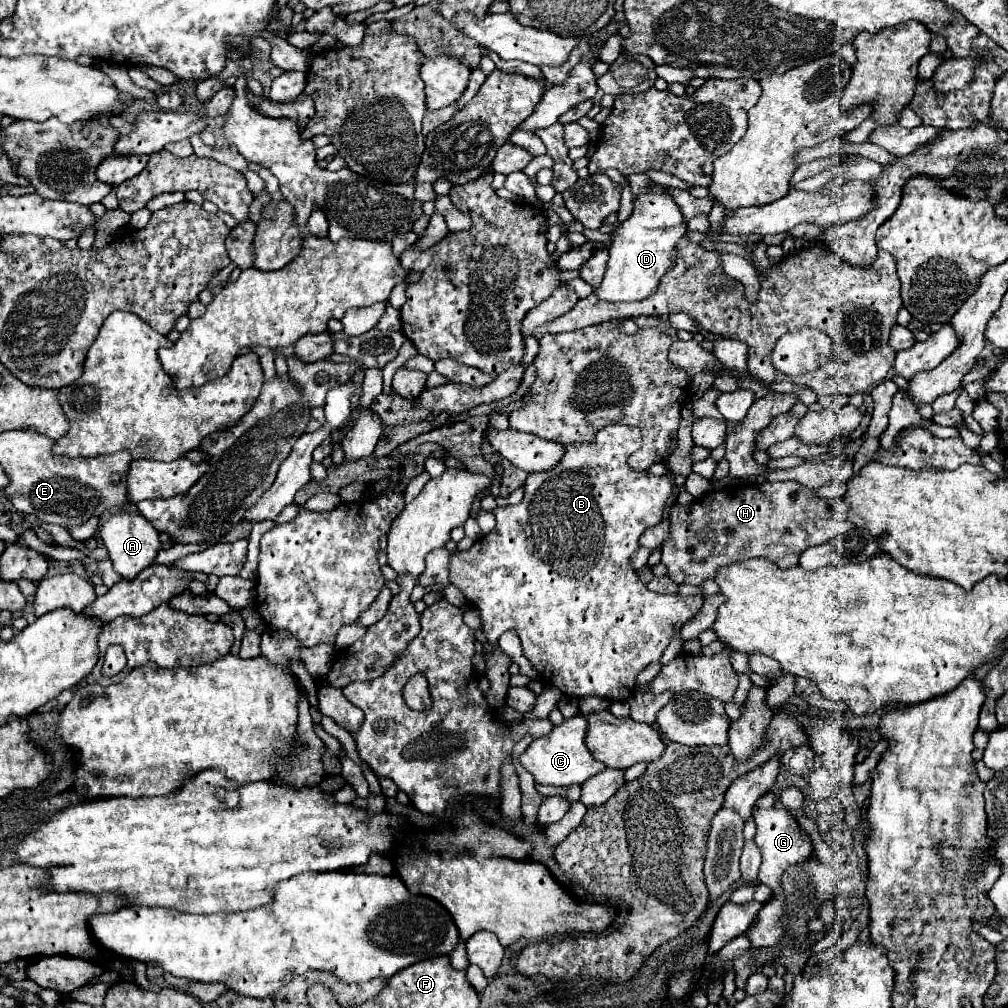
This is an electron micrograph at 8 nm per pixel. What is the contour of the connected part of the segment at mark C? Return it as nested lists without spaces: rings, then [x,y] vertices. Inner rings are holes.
[[[575,715],[571,719],[565,719],[559,727],[553,727],[553,731],[547,737],[533,741],[519,761],[535,777],[535,783],[555,787],[583,785],[587,779],[595,777],[595,773],[601,773],[605,769],[605,765],[599,763],[587,749],[585,737],[587,737],[587,719],[583,715]]]

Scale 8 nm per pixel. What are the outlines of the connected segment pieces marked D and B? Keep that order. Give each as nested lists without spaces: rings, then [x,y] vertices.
[[[657,189],[655,193],[639,195],[635,199],[633,215],[617,229],[611,245],[611,257],[601,285],[595,287],[595,295],[601,301],[609,303],[651,297],[651,293],[655,293],[655,289],[659,287],[663,273],[669,273],[671,265],[675,265],[675,245],[685,233],[687,225],[683,221],[683,215],[665,191]]]
[[[607,425],[607,427],[599,429],[599,433],[595,435],[595,441],[591,441],[591,443],[565,445],[565,453],[563,453],[559,465],[555,465],[555,469],[549,469],[547,473],[529,473],[527,475],[527,481],[523,485],[525,495],[523,495],[521,503],[495,507],[491,511],[495,515],[495,519],[497,519],[497,525],[495,525],[495,529],[491,533],[487,533],[485,537],[475,541],[469,551],[451,553],[451,569],[449,569],[451,581],[479,609],[479,615],[481,615],[481,621],[483,621],[483,633],[485,633],[487,641],[491,643],[493,648],[492,654],[485,655],[486,668],[484,672],[488,680],[491,681],[487,701],[489,701],[489,705],[493,709],[499,711],[505,705],[505,698],[509,688],[510,674],[508,670],[512,659],[504,654],[498,646],[498,639],[505,631],[517,631],[517,635],[521,639],[523,655],[533,663],[533,667],[537,669],[537,673],[541,677],[545,677],[551,685],[561,689],[565,695],[571,695],[571,697],[597,695],[597,697],[609,699],[609,701],[625,701],[635,693],[635,677],[637,677],[637,673],[643,671],[649,663],[657,662],[661,658],[670,643],[673,627],[687,623],[701,609],[701,605],[703,605],[701,595],[683,597],[683,595],[677,595],[677,593],[675,595],[655,593],[655,591],[647,589],[647,585],[641,583],[639,577],[635,575],[635,571],[631,569],[630,557],[639,548],[639,537],[649,527],[655,527],[661,521],[663,505],[669,499],[671,489],[673,489],[673,483],[671,483],[671,479],[667,475],[655,477],[651,473],[635,473],[635,471],[629,469],[627,459],[631,457],[631,453],[635,453],[641,447],[641,443],[643,443],[643,435],[639,433],[639,429],[629,427],[629,425]]]

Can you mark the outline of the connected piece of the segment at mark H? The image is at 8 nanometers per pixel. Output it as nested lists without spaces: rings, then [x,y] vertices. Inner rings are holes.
[[[795,481],[733,485],[733,489],[719,489],[717,493],[707,493],[691,505],[673,505],[669,517],[669,537],[661,545],[661,563],[667,567],[667,577],[671,581],[689,585],[701,585],[705,579],[713,579],[719,567],[751,557],[765,557],[777,563],[781,569],[789,569],[799,563],[799,557],[805,549],[847,533],[851,529],[847,521],[847,511],[849,505],[845,501],[821,499]]]

